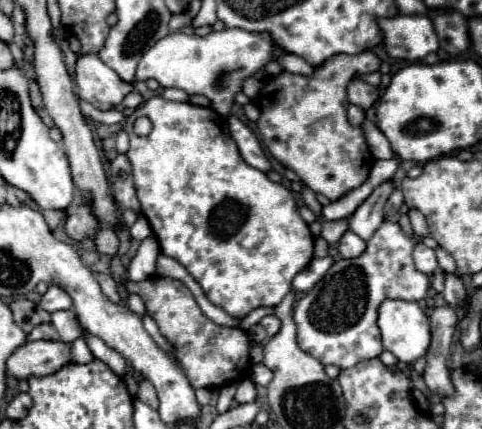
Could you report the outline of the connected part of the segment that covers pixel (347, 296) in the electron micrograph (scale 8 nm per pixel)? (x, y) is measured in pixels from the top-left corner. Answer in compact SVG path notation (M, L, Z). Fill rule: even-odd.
M383 222L361 256L337 260L313 290L295 302L293 320L297 324L299 348L321 364L335 364L339 368L351 368L361 360L377 358L383 352L377 328L379 304L387 298L419 302L429 292L429 276L417 272L411 256L413 248L415 240L399 224Z

